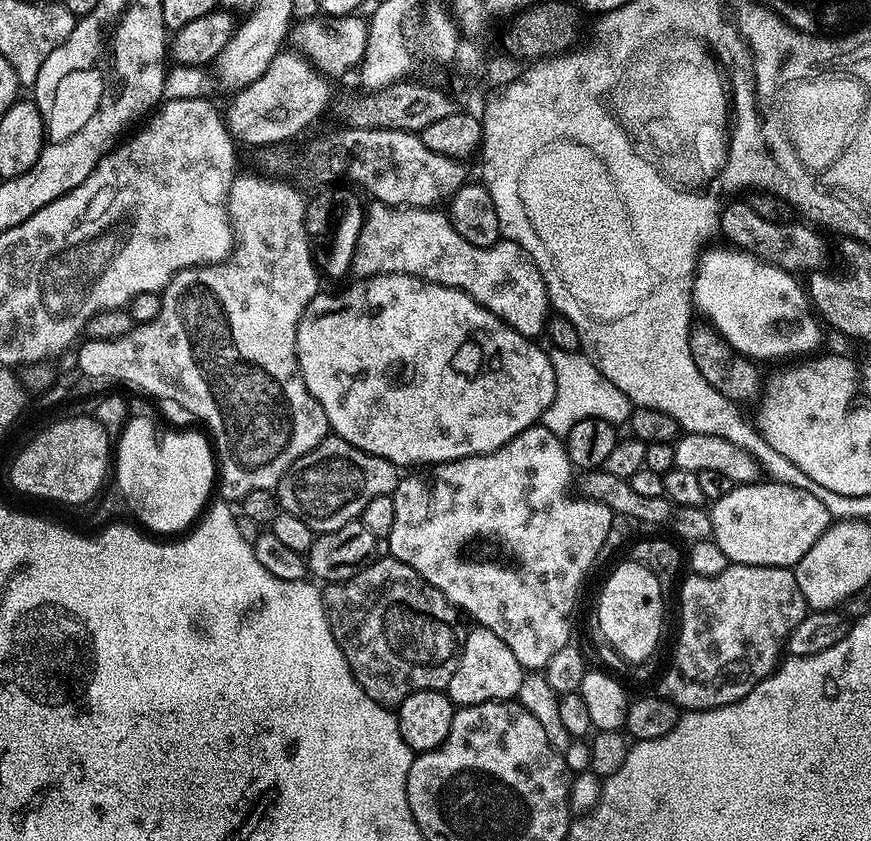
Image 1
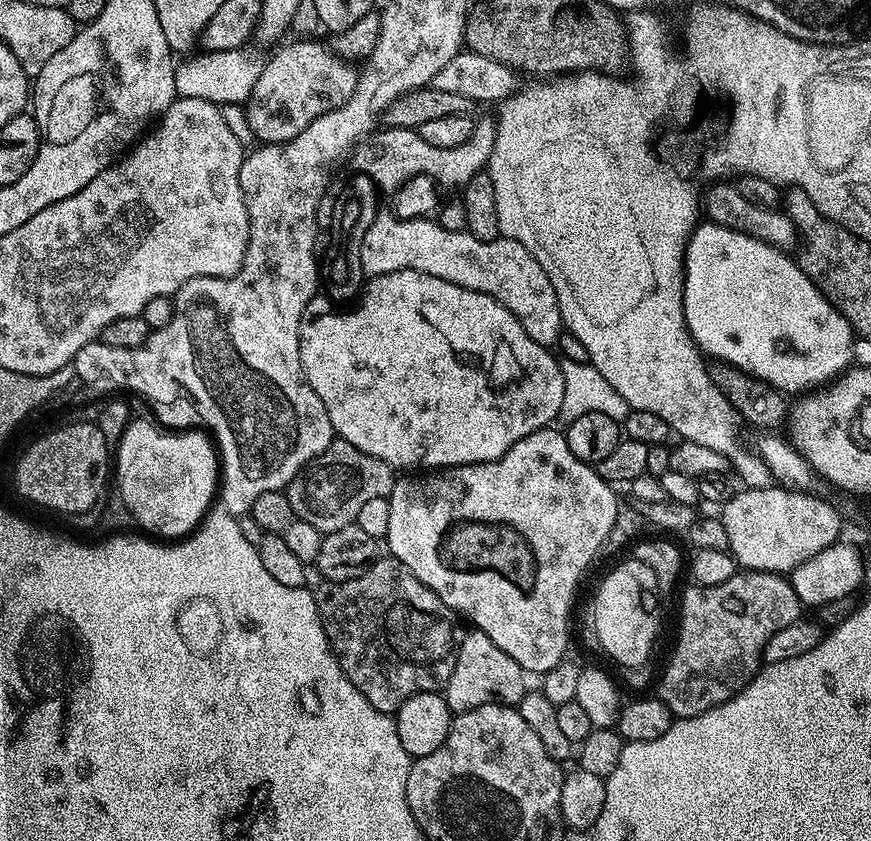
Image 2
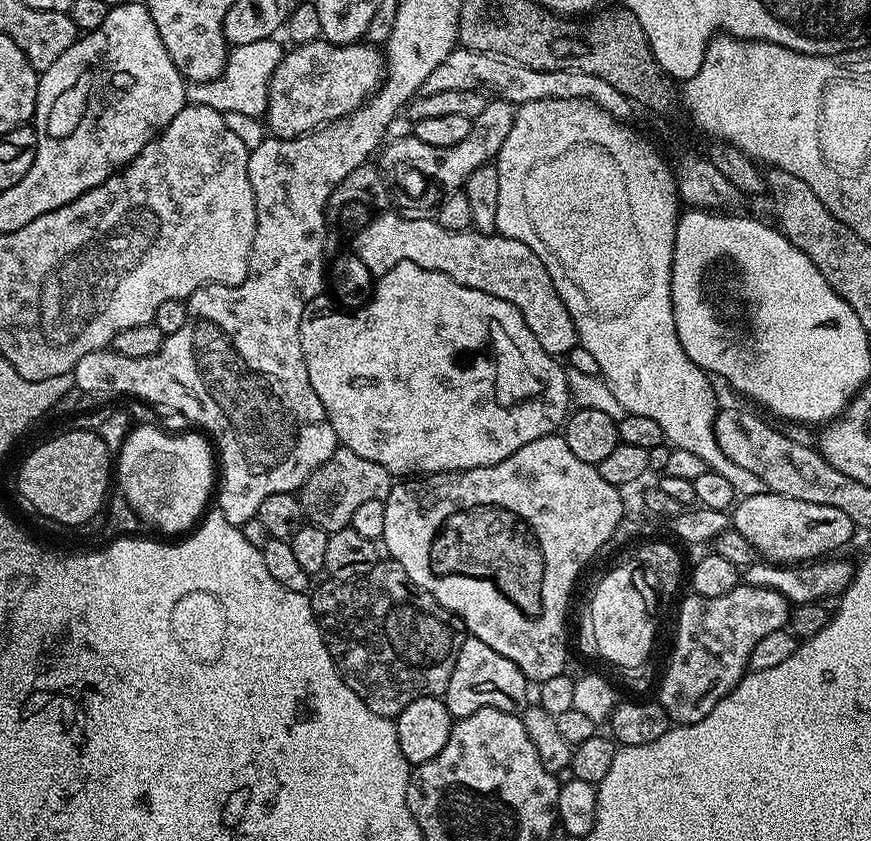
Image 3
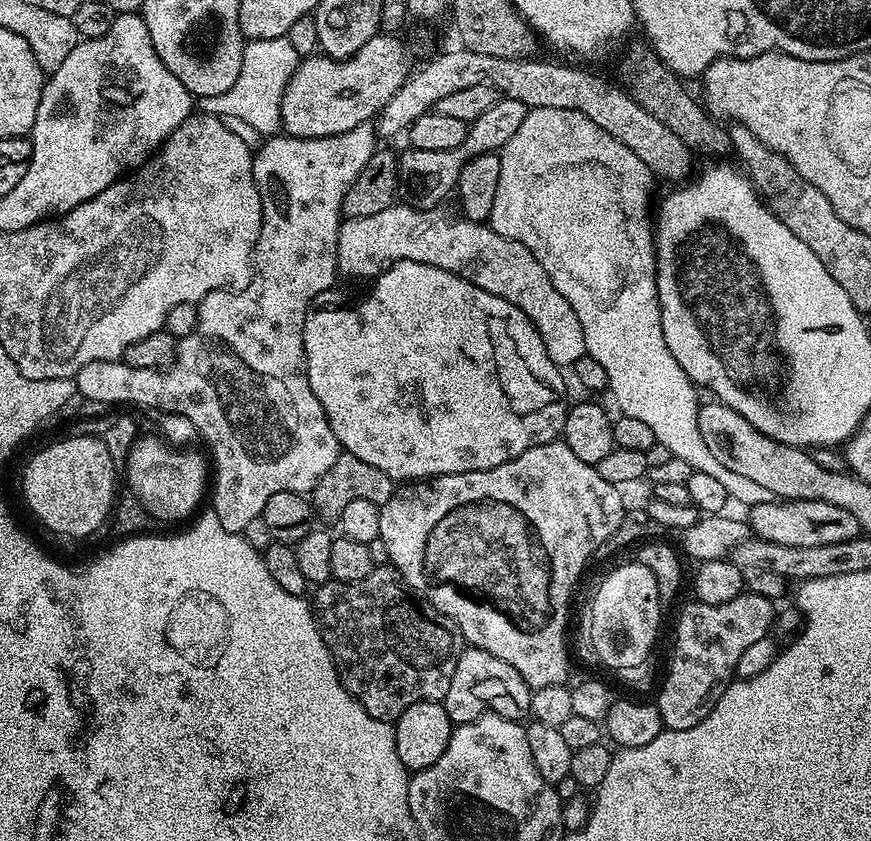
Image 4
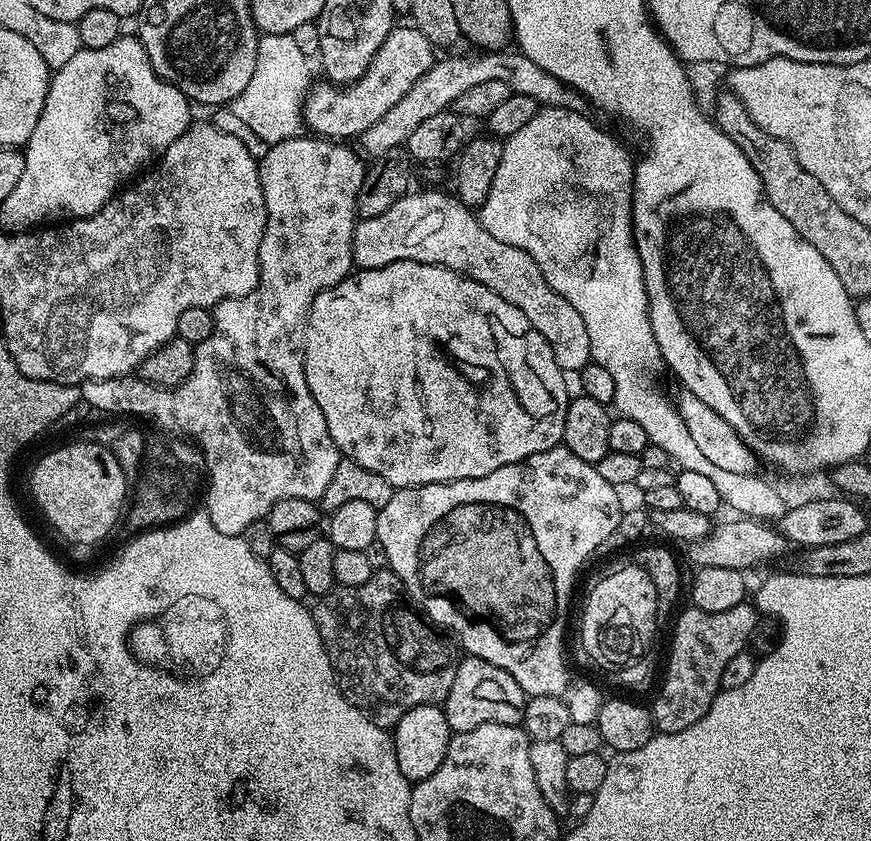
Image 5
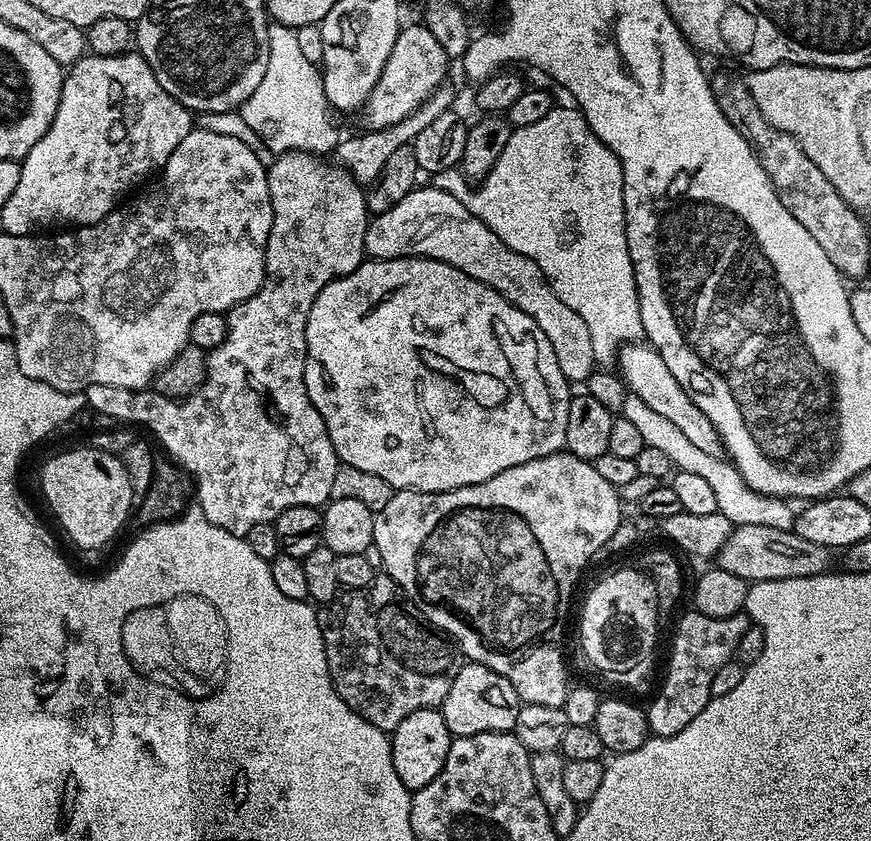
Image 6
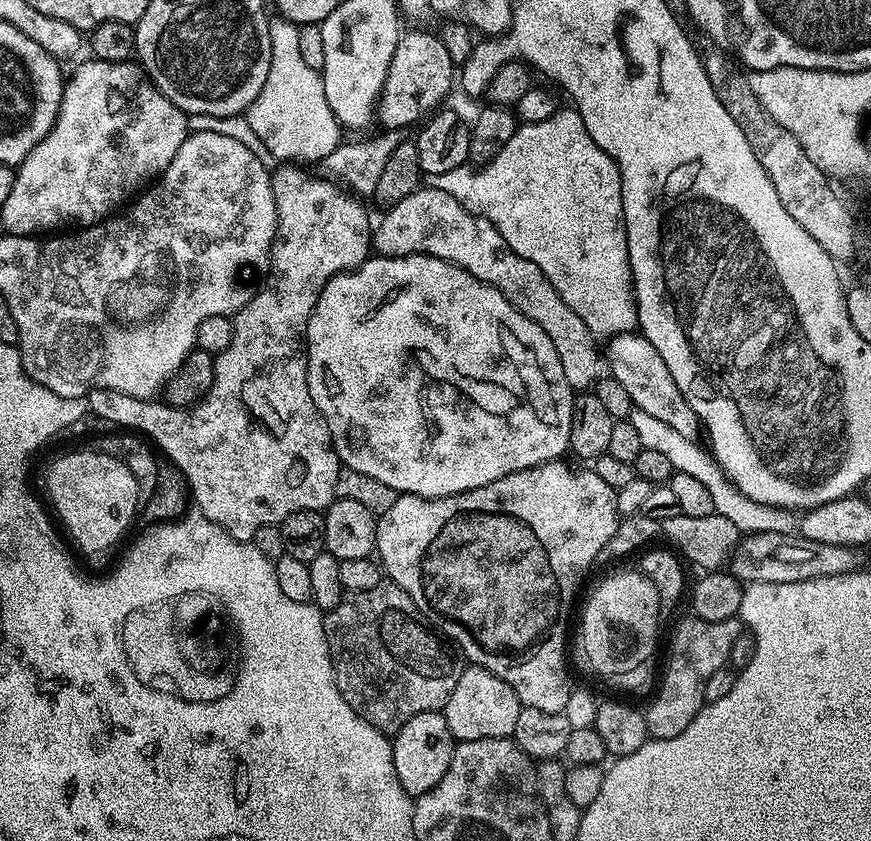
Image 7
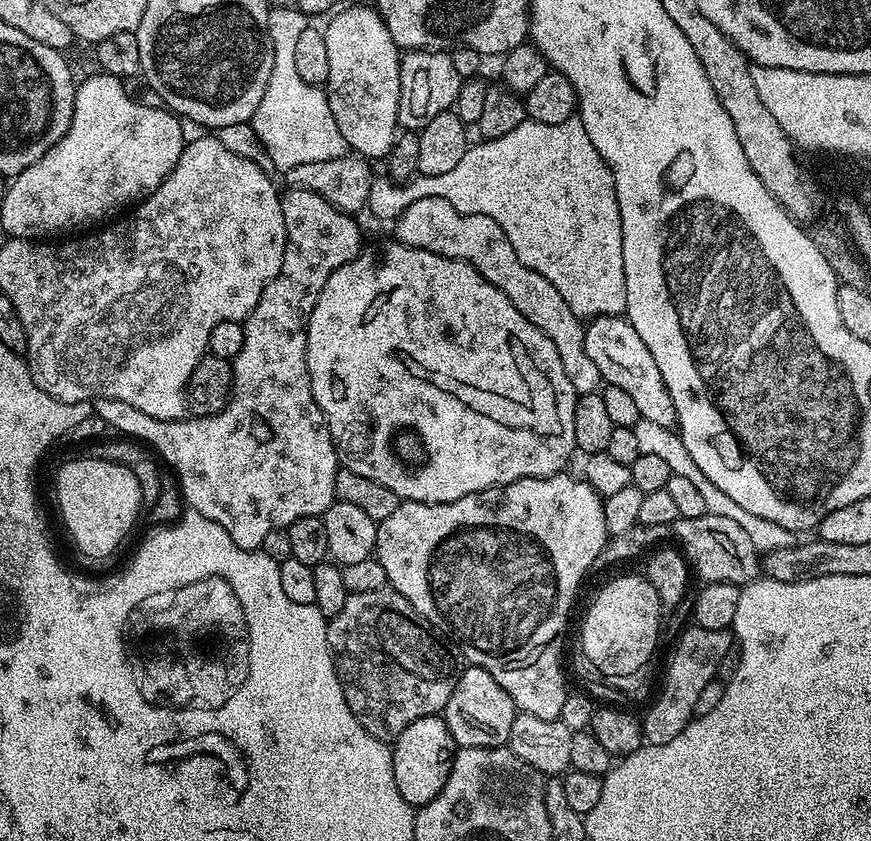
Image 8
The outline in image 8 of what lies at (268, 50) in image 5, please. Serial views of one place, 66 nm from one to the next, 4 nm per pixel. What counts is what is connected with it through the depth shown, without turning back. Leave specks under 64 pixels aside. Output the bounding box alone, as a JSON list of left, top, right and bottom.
[250,6,349,170]

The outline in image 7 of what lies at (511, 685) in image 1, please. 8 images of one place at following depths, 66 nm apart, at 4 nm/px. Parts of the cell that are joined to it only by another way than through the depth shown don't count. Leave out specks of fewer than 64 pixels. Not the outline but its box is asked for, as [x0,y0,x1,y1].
[442,666,521,742]

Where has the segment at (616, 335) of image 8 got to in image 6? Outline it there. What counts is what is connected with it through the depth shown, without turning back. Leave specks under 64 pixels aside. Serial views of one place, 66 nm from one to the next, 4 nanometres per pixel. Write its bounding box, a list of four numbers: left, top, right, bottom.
[618,342,722,457]

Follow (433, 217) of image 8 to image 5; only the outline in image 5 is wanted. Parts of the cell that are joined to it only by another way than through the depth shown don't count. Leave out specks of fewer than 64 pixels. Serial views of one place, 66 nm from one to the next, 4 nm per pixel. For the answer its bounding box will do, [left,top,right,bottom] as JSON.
[352,191,592,374]

